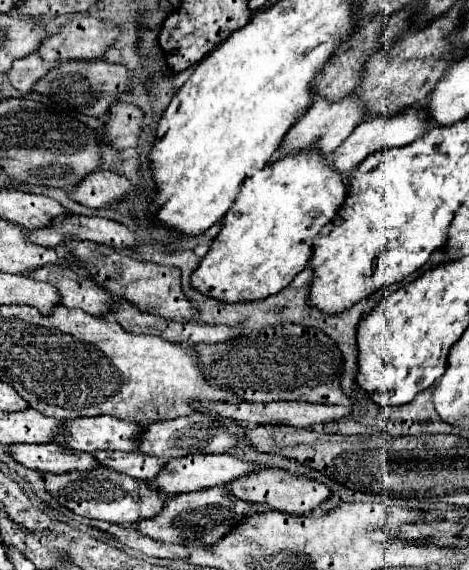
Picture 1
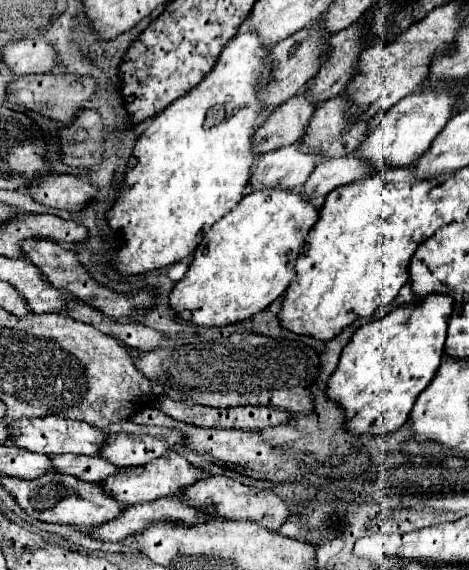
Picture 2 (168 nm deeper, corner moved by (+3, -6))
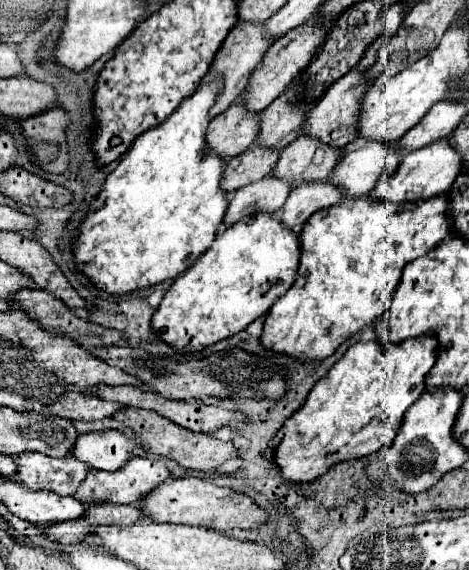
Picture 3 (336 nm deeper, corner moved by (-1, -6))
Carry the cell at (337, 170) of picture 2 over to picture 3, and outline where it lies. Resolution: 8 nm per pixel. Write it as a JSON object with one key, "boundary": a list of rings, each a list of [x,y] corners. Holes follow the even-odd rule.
{"boundary":[[[329,179],[305,181],[291,191],[287,203],[283,205],[281,221],[289,229],[301,227],[315,211],[335,205],[341,199],[343,199],[343,189],[335,187],[335,183],[329,183]]]}

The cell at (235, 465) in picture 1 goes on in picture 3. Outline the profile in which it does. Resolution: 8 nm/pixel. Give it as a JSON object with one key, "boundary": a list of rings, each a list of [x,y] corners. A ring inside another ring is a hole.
{"boundary":[[[135,457],[125,467],[117,471],[103,471],[103,469],[89,469],[87,479],[81,483],[79,491],[75,491],[75,499],[81,499],[85,505],[89,503],[123,503],[123,505],[137,505],[143,501],[155,487],[165,483],[167,479],[173,479],[171,471],[163,463],[161,457]]]}

